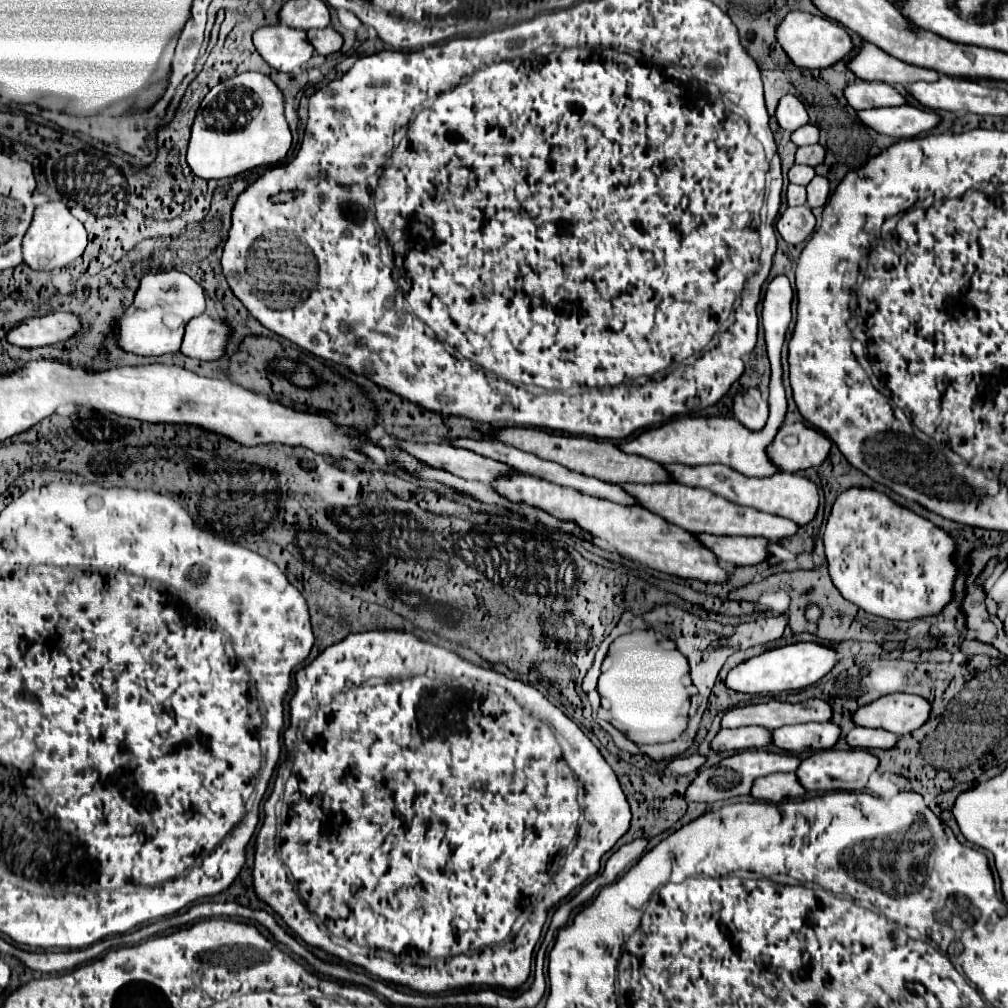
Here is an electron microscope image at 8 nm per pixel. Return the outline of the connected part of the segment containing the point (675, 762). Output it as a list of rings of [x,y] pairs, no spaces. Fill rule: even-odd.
[[[688,755],[688,757],[674,757],[668,765],[666,765],[666,769],[670,771],[670,773],[676,773],[676,775],[688,775],[688,773],[692,773],[692,771],[696,771],[702,763],[704,763],[706,759],[702,757],[702,755]]]

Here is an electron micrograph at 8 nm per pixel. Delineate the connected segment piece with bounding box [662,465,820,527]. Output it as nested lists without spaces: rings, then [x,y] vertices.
[[[662,465],[662,467],[668,471],[668,475],[672,475],[674,481],[680,481],[682,485],[708,489],[708,491],[712,491],[712,493],[716,493],[716,495],[732,501],[732,503],[756,507],[758,511],[792,519],[800,527],[814,519],[814,515],[818,511],[818,505],[820,505],[818,487],[810,479],[806,479],[806,477],[802,477],[798,473],[776,473],[776,475],[758,479],[758,477],[740,475],[738,471],[734,471],[734,469],[726,467],[726,465],[700,465],[700,467]]]

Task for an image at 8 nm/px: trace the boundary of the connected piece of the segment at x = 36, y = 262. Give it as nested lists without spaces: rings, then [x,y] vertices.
[[[50,201],[36,207],[34,211],[32,225],[26,231],[24,241],[22,241],[24,263],[36,271],[52,271],[56,267],[64,267],[72,263],[74,259],[78,259],[86,249],[86,243],[88,239],[86,239],[84,225],[76,217],[72,217],[72,213],[68,211],[64,203]]]

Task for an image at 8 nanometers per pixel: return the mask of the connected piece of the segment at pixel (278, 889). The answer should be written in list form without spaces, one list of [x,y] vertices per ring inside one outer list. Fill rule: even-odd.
[[[366,631],[366,633],[350,633],[344,641],[340,641],[340,643],[336,643],[336,645],[332,645],[332,647],[328,647],[326,651],[322,651],[308,667],[302,667],[298,673],[296,673],[296,685],[298,685],[298,689],[296,689],[296,693],[294,693],[294,697],[292,697],[292,701],[290,701],[290,723],[291,725],[283,732],[284,744],[286,747],[298,747],[298,753],[296,753],[296,759],[294,759],[294,767],[292,767],[292,775],[290,775],[290,779],[286,781],[286,789],[284,789],[284,805],[288,807],[288,815],[286,815],[286,819],[280,823],[280,833],[278,833],[278,845],[280,845],[280,857],[276,853],[276,814],[275,814],[275,805],[282,797],[283,790],[276,790],[270,795],[270,797],[264,803],[263,809],[265,812],[265,817],[263,824],[258,831],[255,838],[255,858],[254,858],[254,868],[253,868],[253,884],[255,893],[260,895],[260,899],[264,899],[276,913],[280,913],[282,915],[282,919],[288,923],[288,927],[294,931],[294,933],[298,933],[308,945],[314,945],[314,947],[320,947],[320,949],[324,949],[326,953],[330,953],[330,955],[334,955],[334,957],[340,957],[340,961],[344,961],[344,963],[354,963],[354,965],[360,965],[360,967],[364,967],[366,971],[370,971],[372,975],[376,975],[376,977],[380,977],[380,979],[384,979],[384,981],[388,981],[388,983],[396,983],[396,985],[406,985],[406,987],[410,987],[410,989],[414,989],[414,991],[418,991],[418,993],[426,993],[426,995],[434,995],[434,993],[442,993],[442,991],[448,991],[448,989],[456,989],[456,987],[472,987],[472,985],[488,985],[488,987],[494,987],[494,985],[502,985],[502,987],[506,987],[506,989],[516,989],[516,987],[520,987],[526,979],[528,979],[528,975],[530,975],[530,961],[532,961],[532,951],[534,951],[534,947],[536,947],[536,943],[538,943],[538,939],[540,939],[540,931],[542,931],[542,927],[544,927],[544,923],[546,923],[546,913],[548,913],[548,909],[550,907],[554,907],[558,901],[562,901],[564,897],[568,897],[576,887],[580,887],[588,877],[592,877],[592,875],[596,875],[598,873],[598,869],[600,869],[600,859],[602,859],[602,855],[606,853],[606,851],[610,851],[612,847],[614,847],[614,843],[628,831],[628,825],[630,825],[630,819],[632,819],[632,813],[630,813],[630,807],[628,807],[628,801],[626,801],[626,795],[624,795],[624,791],[622,791],[622,787],[620,787],[620,783],[618,783],[618,779],[616,779],[616,775],[614,775],[614,771],[610,769],[610,765],[604,761],[604,757],[600,755],[600,751],[595,745],[592,743],[588,743],[590,739],[580,731],[579,726],[570,718],[566,717],[560,709],[556,709],[540,691],[536,691],[534,687],[530,687],[530,685],[524,685],[524,683],[520,683],[520,681],[512,681],[512,679],[506,679],[504,675],[498,675],[498,673],[494,673],[494,671],[490,671],[490,669],[482,669],[482,667],[476,667],[476,665],[472,665],[472,663],[466,663],[464,659],[460,659],[458,655],[454,655],[454,653],[450,653],[450,651],[446,651],[446,649],[440,649],[440,647],[436,647],[436,645],[428,645],[428,643],[424,643],[424,641],[420,641],[418,637],[414,637],[414,635],[410,635],[410,633],[402,633],[402,631]],[[428,667],[432,667],[432,671],[448,671],[448,675],[436,675],[436,677],[428,677],[428,675],[416,675],[414,673],[414,669],[428,669]],[[374,677],[378,677],[378,679],[384,679],[384,681],[388,681],[388,683],[378,683],[378,685],[368,685],[366,681],[368,679],[374,679]],[[300,725],[304,725],[302,729],[302,733],[300,733],[300,737],[297,738],[297,730],[300,729]],[[578,781],[582,781],[582,785],[584,785],[584,795],[586,795],[586,809],[582,811],[580,809],[580,805],[578,805]],[[280,859],[282,859],[282,863],[288,867],[288,871],[290,871],[290,877],[294,879],[294,883],[296,883],[296,887],[292,885],[291,878],[288,877],[288,871],[284,871],[284,867],[282,867],[282,863],[280,863]],[[528,899],[532,899],[532,905],[534,905],[534,909],[532,909],[532,913],[530,913],[530,917],[528,917],[528,921],[524,923],[524,927],[512,937],[512,925],[514,925],[514,921],[516,921],[516,917],[518,917],[518,913],[522,911],[522,905],[528,901]],[[334,937],[344,937],[346,941],[350,941],[350,943],[356,943],[356,945],[360,945],[360,947],[364,947],[364,949],[368,949],[368,953],[370,955],[362,955],[362,953],[350,953],[346,947],[342,947],[342,945],[338,945],[338,943],[334,943]],[[458,955],[466,955],[466,957],[462,957],[464,961],[460,961],[460,963],[454,963],[454,957],[458,957]]]

